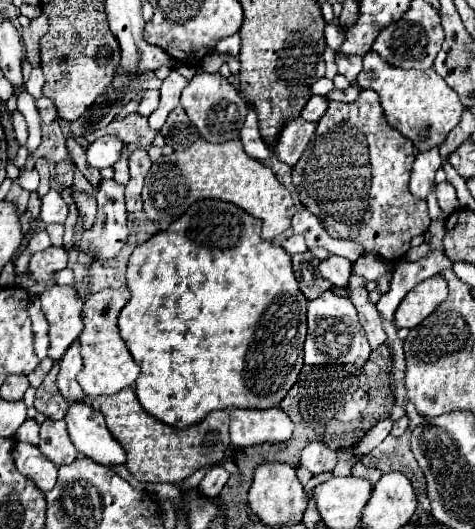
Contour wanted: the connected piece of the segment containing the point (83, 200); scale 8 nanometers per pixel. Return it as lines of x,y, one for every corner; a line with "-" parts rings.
71,188
71,196
77,204
77,210
79,210
79,216
83,218
83,228
89,230
89,226
95,224
95,214
97,214
97,202
93,196
87,196
83,192
77,192

